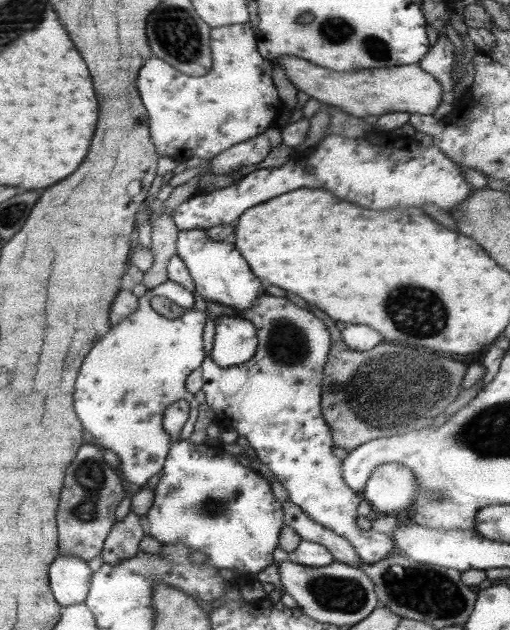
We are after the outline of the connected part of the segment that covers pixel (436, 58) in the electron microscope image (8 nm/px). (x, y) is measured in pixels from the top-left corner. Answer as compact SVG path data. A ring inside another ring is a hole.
M438 34L437 41L431 47L418 65L429 74L433 74L443 89L451 95L453 82L451 80L451 68L454 62L454 48L450 46L446 34Z

